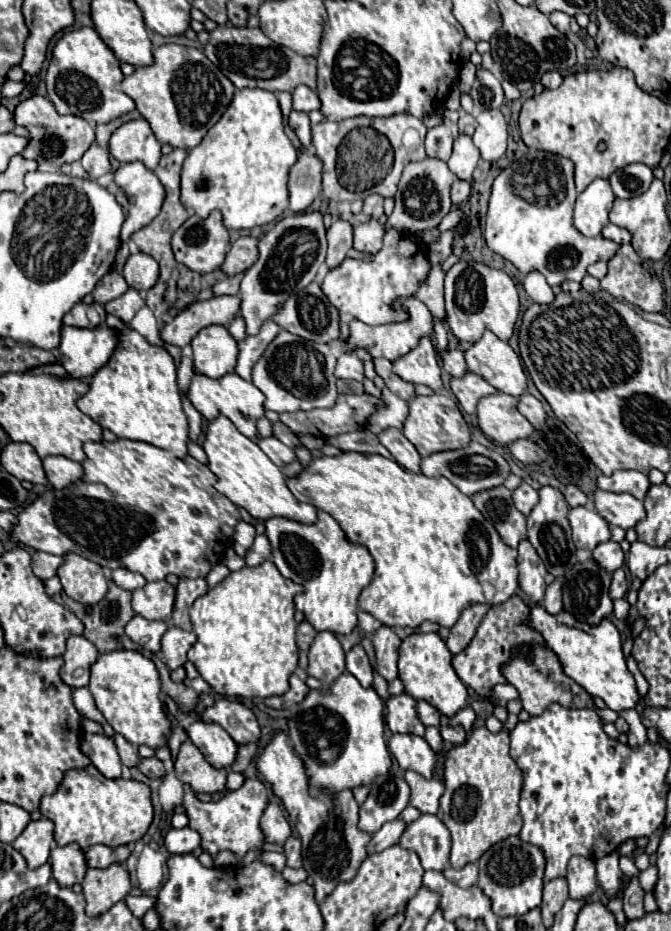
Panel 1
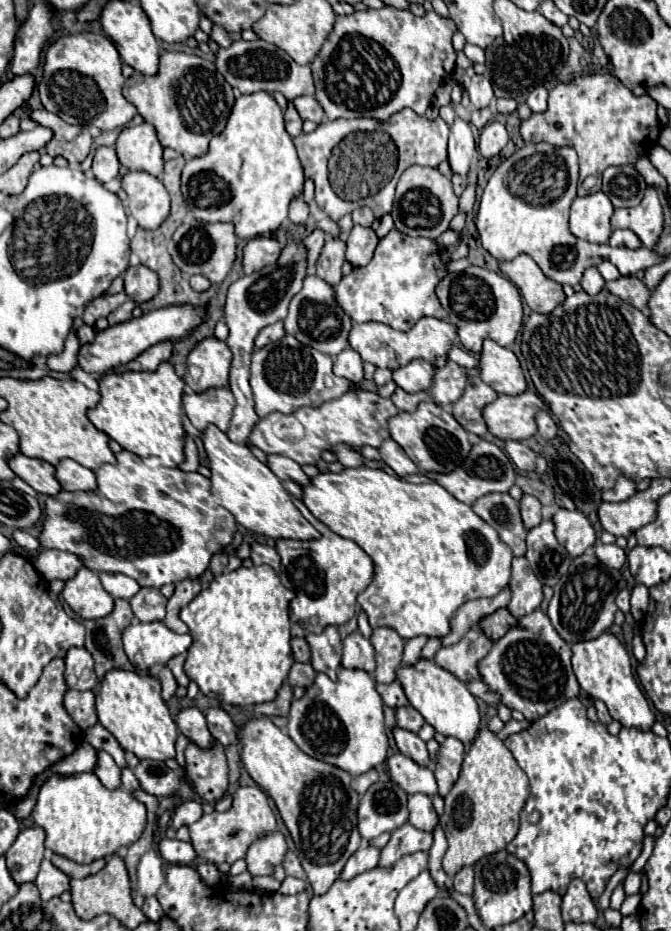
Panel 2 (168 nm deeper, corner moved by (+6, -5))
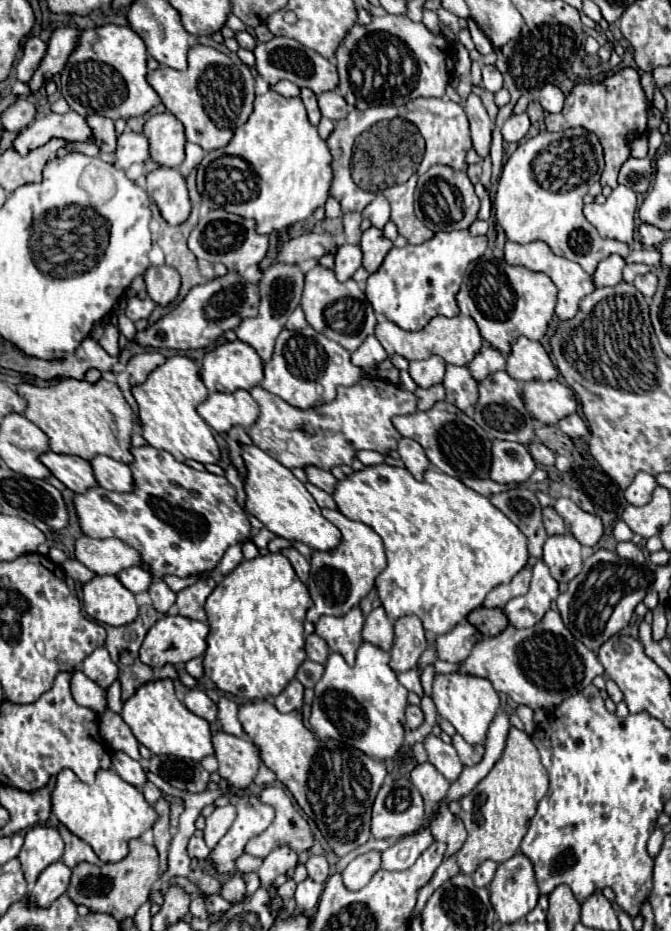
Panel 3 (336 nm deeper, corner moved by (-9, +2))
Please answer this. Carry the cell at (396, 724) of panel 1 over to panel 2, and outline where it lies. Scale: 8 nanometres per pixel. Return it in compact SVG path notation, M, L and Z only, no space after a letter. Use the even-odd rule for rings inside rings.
M394 727L392 735L394 735L394 741L396 741L398 749L404 755L408 755L410 759L414 759L420 765L428 765L430 763L430 757L428 757L428 751L426 751L426 743L416 733L400 729L400 727Z

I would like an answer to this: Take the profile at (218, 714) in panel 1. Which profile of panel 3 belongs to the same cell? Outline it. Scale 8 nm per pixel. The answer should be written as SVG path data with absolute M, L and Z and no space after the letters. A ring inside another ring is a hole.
M225 696L219 698L219 714L217 714L219 722L221 722L221 730L233 736L243 736L243 728L241 722L237 718L237 704Z

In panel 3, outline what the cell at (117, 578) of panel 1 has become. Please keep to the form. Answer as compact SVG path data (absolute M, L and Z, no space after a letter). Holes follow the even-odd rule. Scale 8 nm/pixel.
M133 566L133 568L127 568L127 570L119 572L117 578L133 594L145 592L149 588L149 584L151 584L151 574L147 570L143 570L143 568L139 568L139 566Z

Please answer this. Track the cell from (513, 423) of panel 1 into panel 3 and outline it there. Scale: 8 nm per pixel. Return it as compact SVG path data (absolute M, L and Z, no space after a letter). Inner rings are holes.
M527 382L523 386L523 400L527 410L539 420L541 424L557 424L561 418L573 414L577 410L577 400L573 390L559 382Z

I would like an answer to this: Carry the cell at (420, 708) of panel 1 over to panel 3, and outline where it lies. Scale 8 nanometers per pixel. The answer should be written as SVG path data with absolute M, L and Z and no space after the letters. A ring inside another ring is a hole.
M407 706L405 708L405 720L403 720L403 728L407 730L415 730L423 724L423 712L419 706Z

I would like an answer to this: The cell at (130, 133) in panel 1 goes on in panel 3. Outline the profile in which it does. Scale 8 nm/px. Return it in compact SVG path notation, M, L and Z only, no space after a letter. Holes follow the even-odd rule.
M171 112L151 116L145 124L145 136L149 138L151 158L159 166L169 166L169 168L181 166L187 142L185 128Z

